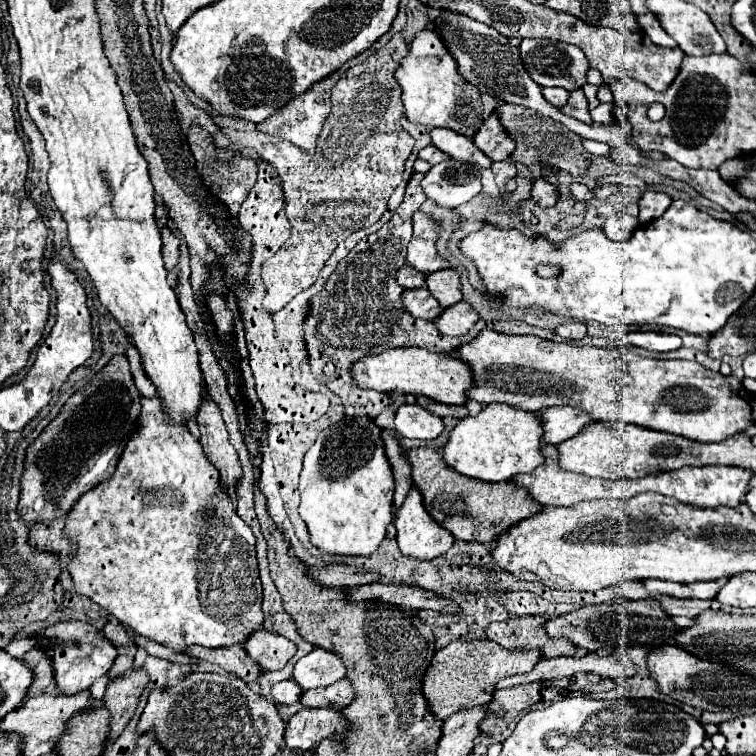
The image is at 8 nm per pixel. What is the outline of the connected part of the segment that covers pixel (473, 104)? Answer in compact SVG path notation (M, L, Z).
M421 31L415 35L411 53L401 61L399 69L395 71L395 79L403 89L401 99L405 105L405 115L411 123L419 123L429 129L447 127L465 135L467 139L473 139L485 121L479 91L471 89L471 85L457 73L453 57L435 31Z

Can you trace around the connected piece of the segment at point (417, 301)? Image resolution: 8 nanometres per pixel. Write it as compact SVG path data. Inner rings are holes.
M407 289L401 297L403 307L407 309L407 313L415 319L427 319L433 321L439 317L439 313L443 311L443 307L431 297L431 293L427 289Z

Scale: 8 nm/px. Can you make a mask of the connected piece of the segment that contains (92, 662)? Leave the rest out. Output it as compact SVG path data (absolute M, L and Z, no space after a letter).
M61 621L45 627L45 635L37 633L33 637L37 639L37 649L43 649L51 659L55 687L59 693L73 695L89 689L99 677L103 677L111 669L117 655L113 643L107 641L99 631L95 631L93 625L85 621Z

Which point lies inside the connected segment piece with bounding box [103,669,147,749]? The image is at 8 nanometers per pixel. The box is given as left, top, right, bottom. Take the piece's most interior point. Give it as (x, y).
(120, 698)

